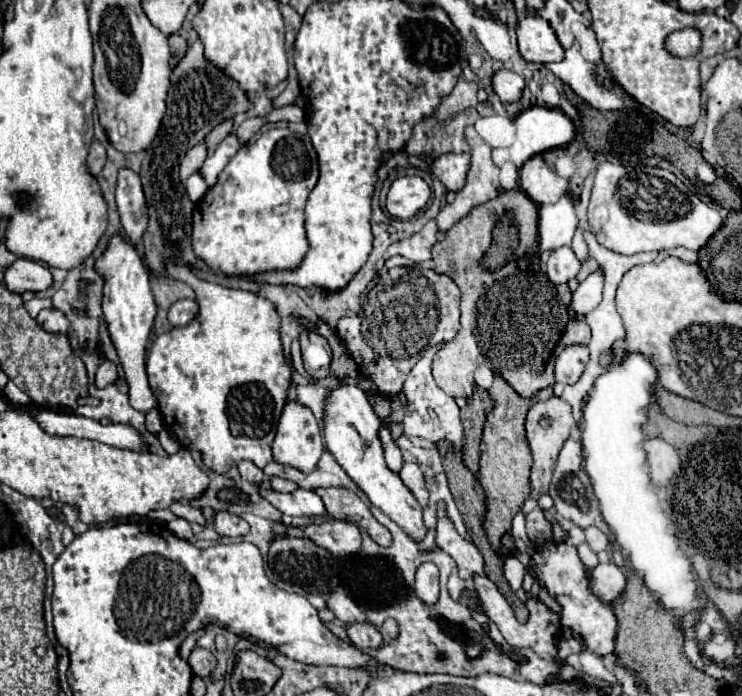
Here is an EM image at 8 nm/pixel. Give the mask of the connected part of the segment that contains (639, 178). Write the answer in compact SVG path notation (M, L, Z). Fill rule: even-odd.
M601 162L595 172L593 192L589 200L587 224L597 242L617 254L639 254L639 252L661 252L669 248L689 248L699 250L723 224L723 214L719 210L703 204L675 174L661 170L657 166L621 166L611 162Z

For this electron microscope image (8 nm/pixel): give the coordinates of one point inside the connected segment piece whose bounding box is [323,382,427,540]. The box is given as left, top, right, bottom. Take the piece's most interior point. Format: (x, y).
(350, 426)

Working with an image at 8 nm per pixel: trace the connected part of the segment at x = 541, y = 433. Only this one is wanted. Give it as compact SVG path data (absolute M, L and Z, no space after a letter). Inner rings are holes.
M549 398L547 402L537 402L531 406L531 410L527 412L527 422L525 422L525 428L527 428L527 440L529 440L529 446L531 446L531 452L533 452L533 470L531 470L531 486L543 494L549 490L549 484L551 484L551 474L553 474L553 468L555 468L555 460L557 460L557 454L563 446L563 442L569 438L569 432L571 428L575 426L575 420L571 416L571 408L565 400L561 398Z

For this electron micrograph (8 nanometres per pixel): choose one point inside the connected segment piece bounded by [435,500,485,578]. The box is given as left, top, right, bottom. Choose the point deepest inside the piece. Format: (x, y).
(469, 561)

